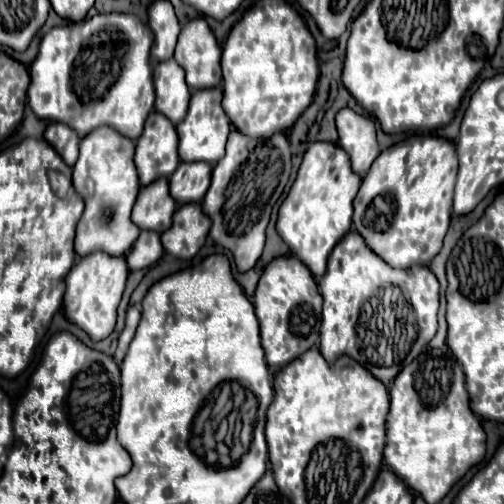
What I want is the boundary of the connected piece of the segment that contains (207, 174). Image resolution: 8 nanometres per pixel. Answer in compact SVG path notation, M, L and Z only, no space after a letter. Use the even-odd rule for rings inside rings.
M179 163L177 171L169 177L171 197L183 203L199 203L207 193L211 183L211 165L209 163Z

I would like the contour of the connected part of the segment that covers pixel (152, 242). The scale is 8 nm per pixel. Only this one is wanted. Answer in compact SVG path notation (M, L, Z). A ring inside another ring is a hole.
M141 231L139 239L135 241L133 249L125 255L125 259L127 259L129 269L137 271L137 269L147 269L161 255L163 255L163 249L161 249L161 241L159 241L159 233Z

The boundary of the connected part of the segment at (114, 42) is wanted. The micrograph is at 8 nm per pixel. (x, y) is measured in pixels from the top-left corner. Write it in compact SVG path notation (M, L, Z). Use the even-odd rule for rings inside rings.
M123 13L95 15L81 23L53 27L41 39L39 55L29 67L31 78L31 85L27 91L29 107L39 119L61 121L69 125L73 131L77 131L79 137L85 137L87 133L91 133L101 125L109 125L121 135L135 141L141 135L145 117L153 109L153 101L155 101L151 65L149 65L151 43L153 43L151 29L139 17L123 15Z

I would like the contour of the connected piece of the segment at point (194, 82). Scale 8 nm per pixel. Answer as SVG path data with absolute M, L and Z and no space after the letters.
M205 19L189 21L175 47L175 61L185 69L185 79L191 89L217 87L221 83L221 47Z

